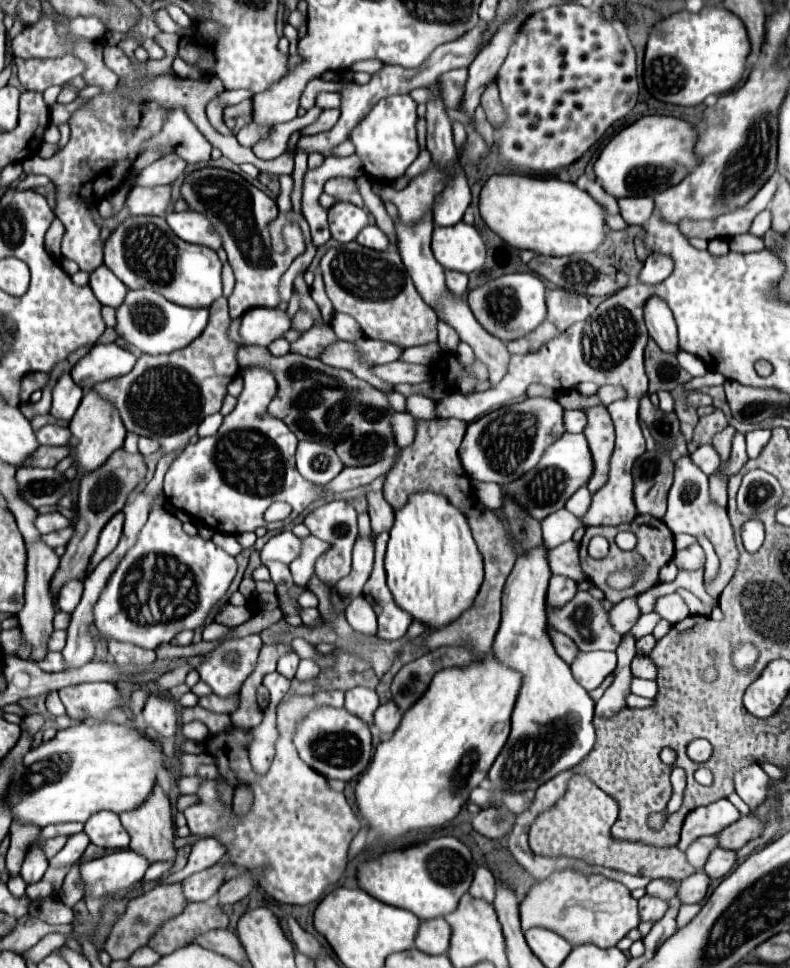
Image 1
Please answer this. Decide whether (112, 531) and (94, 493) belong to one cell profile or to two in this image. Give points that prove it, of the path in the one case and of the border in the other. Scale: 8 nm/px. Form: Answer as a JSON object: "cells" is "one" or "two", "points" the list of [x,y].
{"cells":"two","points":[[87,574],[86,569],[89,565],[91,554],[95,551],[95,546],[97,546],[101,530],[117,512],[122,511]]}

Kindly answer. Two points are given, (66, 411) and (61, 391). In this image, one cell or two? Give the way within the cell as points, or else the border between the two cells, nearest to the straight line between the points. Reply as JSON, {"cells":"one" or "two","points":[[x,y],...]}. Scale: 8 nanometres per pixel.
{"cells":"one","points":[[64,401]]}

